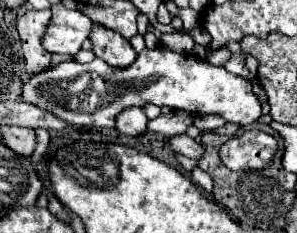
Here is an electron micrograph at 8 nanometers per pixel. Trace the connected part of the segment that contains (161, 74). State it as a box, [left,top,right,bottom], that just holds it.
[19,48,261,128]

